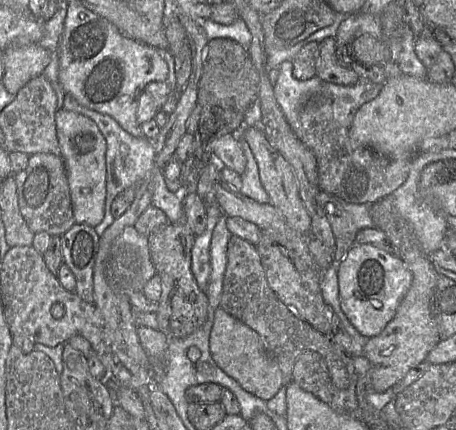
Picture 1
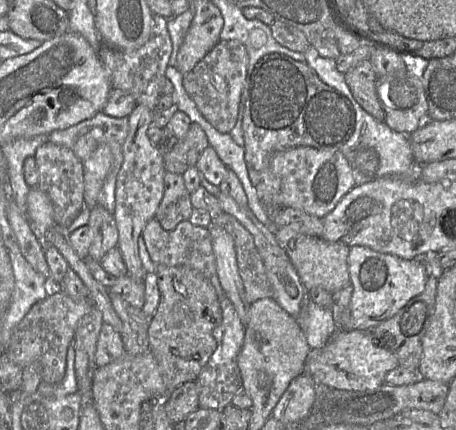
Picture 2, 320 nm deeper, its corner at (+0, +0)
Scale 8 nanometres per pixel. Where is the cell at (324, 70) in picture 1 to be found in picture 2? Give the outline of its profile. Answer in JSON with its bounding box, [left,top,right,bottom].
[344,60,385,122]

